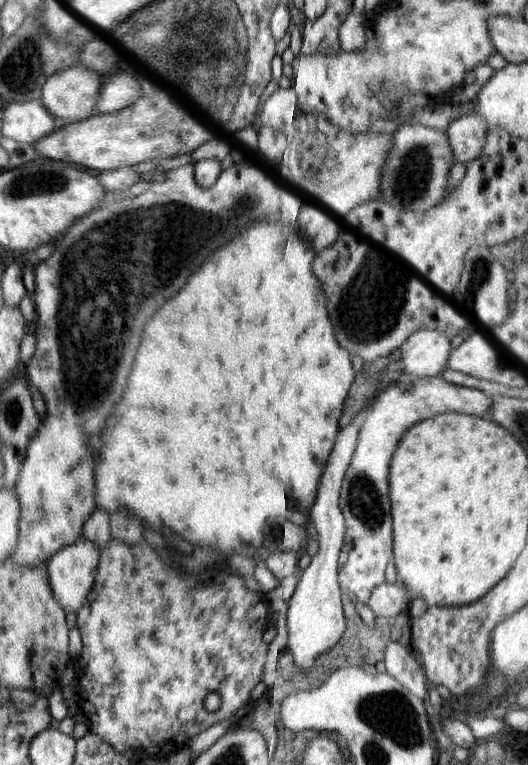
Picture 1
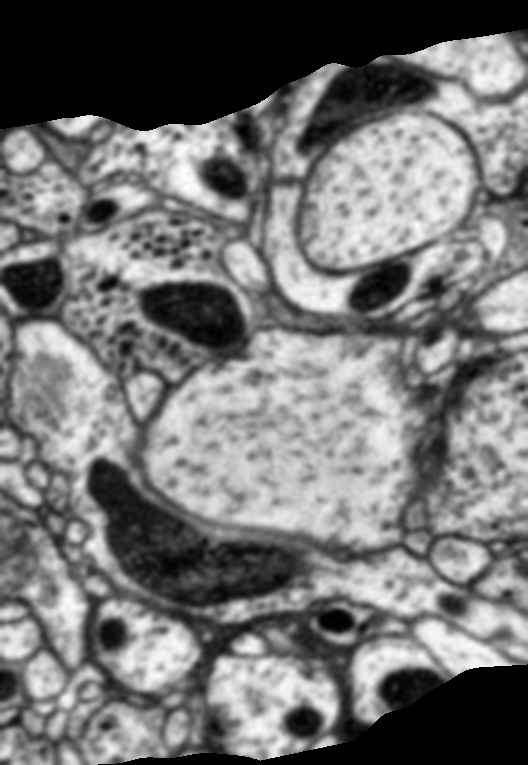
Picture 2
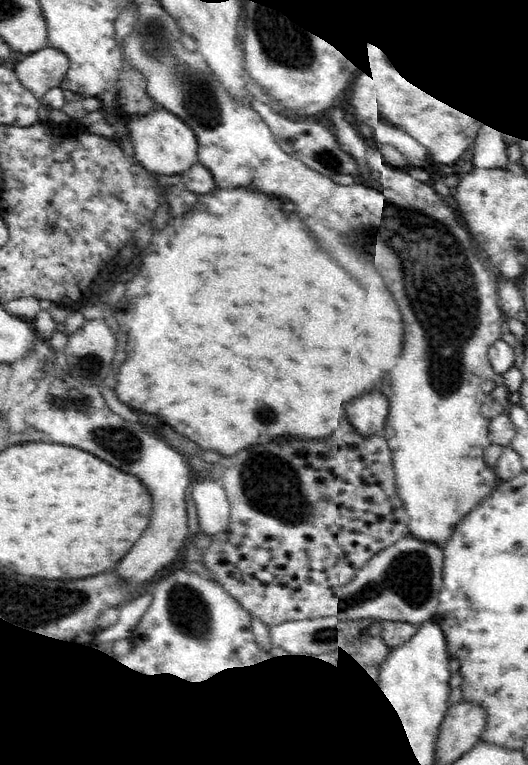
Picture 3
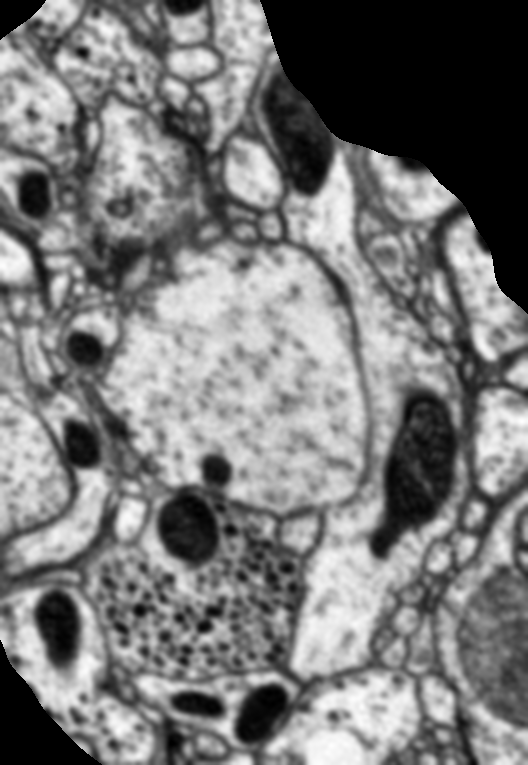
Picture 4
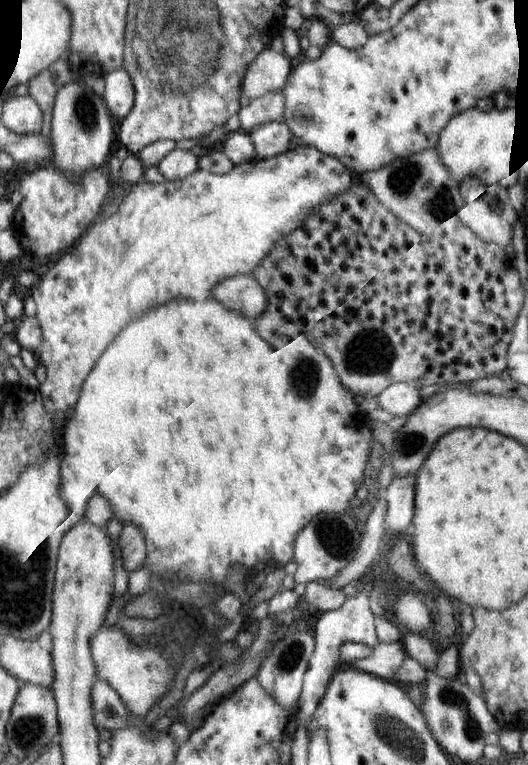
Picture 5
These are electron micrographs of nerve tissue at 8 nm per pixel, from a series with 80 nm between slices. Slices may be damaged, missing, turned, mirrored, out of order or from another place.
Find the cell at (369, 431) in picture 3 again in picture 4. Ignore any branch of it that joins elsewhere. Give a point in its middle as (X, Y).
(296, 534)

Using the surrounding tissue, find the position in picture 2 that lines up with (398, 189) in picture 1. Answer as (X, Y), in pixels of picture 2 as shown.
(49, 290)

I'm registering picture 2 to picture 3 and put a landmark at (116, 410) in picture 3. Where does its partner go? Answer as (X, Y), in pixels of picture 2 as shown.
(387, 313)

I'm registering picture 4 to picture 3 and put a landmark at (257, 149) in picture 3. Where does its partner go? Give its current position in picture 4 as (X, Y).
(335, 235)

